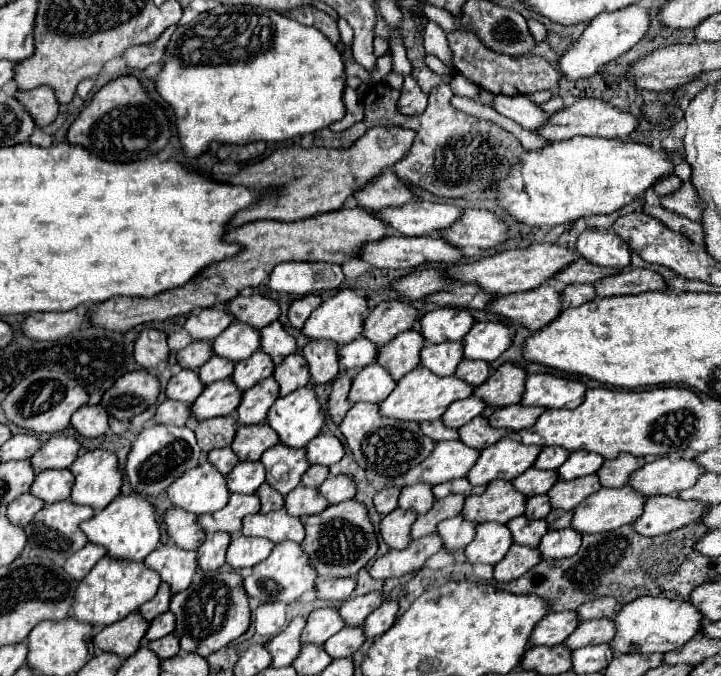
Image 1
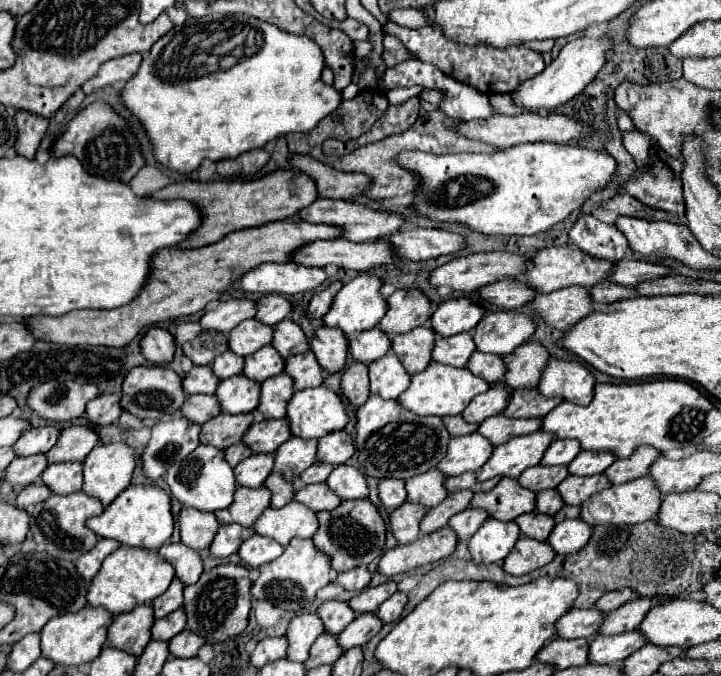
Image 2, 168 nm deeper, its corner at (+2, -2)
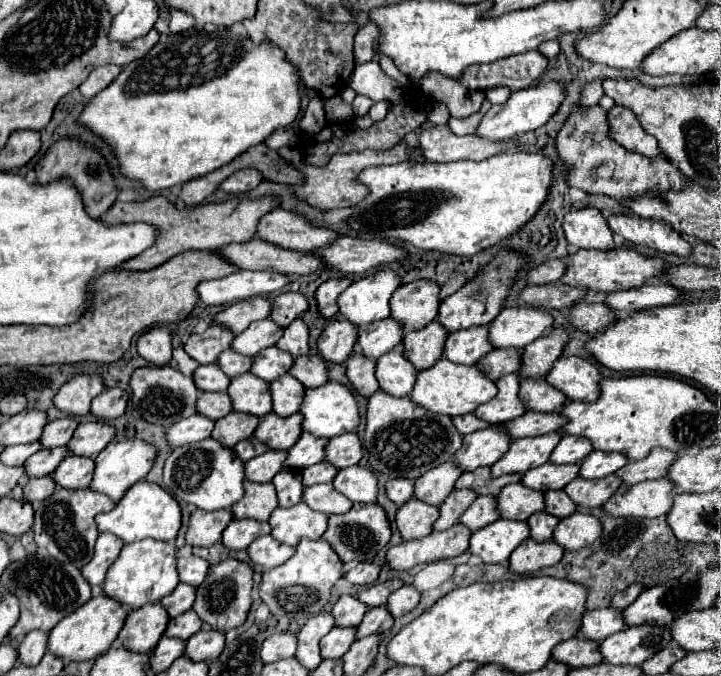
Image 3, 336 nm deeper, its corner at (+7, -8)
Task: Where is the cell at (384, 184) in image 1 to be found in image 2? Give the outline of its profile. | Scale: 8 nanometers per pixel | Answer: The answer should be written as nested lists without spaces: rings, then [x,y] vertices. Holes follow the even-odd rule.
[[[293,156],[291,166],[299,168],[305,174],[309,174],[311,178],[315,178],[321,198],[351,200],[351,198],[363,196],[367,192],[367,186],[371,186],[371,178],[367,178],[367,174],[339,172],[309,156]],[[307,160],[311,160],[311,162],[307,162]]]

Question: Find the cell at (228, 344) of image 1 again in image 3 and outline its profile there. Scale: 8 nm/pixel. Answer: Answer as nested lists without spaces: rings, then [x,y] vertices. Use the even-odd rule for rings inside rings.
[[[270,318],[258,320],[234,338],[232,350],[246,354],[246,356],[256,356],[260,350],[274,346],[282,338],[282,334],[284,334],[284,328],[272,322]]]

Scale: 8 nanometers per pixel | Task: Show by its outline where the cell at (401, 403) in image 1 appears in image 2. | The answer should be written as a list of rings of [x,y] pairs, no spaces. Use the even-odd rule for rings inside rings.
[[[431,362],[423,372],[411,376],[409,388],[397,398],[397,402],[401,408],[417,416],[455,416],[463,412],[463,408],[471,402],[471,398],[487,390],[489,384],[465,368],[453,368],[453,366],[443,366],[439,362]]]

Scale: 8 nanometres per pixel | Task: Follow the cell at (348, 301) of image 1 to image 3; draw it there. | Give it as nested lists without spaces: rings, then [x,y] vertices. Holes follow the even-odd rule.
[[[386,268],[352,282],[338,298],[340,316],[356,326],[390,316],[390,296],[400,286],[400,276]]]

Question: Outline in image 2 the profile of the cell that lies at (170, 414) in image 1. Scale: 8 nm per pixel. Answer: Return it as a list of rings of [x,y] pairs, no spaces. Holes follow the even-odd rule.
[[[195,394],[195,396],[187,396],[181,410],[179,410],[179,416],[181,418],[187,418],[189,422],[193,424],[205,424],[207,420],[219,416],[221,410],[219,410],[219,402],[215,396],[207,396],[207,394]]]

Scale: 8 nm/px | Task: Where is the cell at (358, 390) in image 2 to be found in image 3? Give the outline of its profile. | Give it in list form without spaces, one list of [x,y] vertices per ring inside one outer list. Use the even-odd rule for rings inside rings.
[[[354,352],[346,360],[346,374],[354,384],[354,388],[358,390],[358,394],[362,396],[372,396],[380,388],[374,372],[376,372],[376,360],[364,356],[362,352]]]

